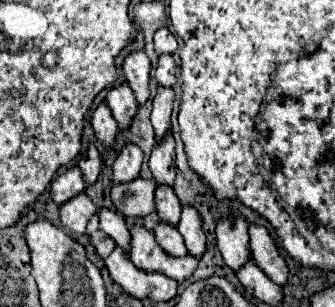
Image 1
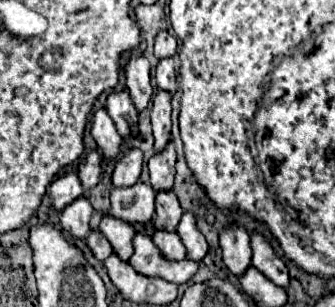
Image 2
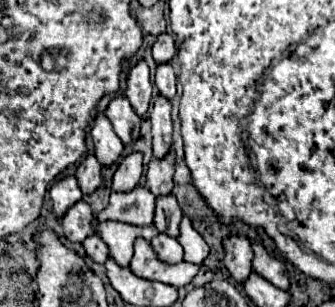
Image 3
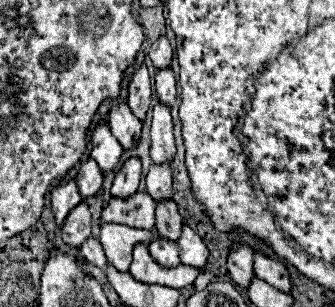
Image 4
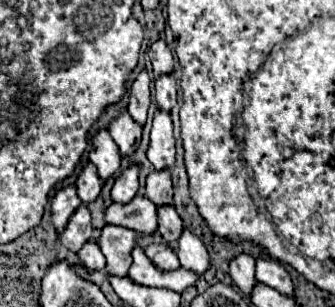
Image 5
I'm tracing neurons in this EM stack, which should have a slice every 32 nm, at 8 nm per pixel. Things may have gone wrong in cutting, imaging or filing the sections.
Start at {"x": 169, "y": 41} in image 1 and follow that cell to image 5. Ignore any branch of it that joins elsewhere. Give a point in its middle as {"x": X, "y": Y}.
{"x": 161, "y": 56}

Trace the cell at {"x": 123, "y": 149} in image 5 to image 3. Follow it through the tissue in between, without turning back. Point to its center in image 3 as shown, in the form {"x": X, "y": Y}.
{"x": 126, "y": 125}

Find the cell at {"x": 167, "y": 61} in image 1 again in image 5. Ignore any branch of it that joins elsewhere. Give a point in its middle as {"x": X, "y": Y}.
{"x": 165, "y": 88}

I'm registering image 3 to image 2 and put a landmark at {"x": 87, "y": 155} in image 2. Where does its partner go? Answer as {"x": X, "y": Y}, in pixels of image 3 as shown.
{"x": 87, "y": 155}

